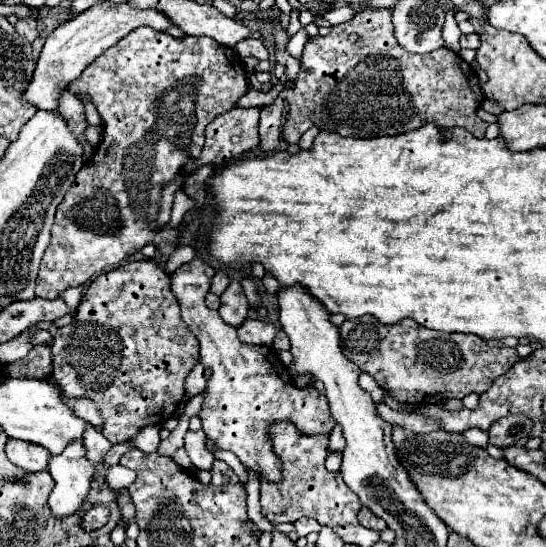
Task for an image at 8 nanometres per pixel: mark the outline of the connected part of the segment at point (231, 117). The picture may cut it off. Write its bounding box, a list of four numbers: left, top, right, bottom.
[185,107,259,173]

